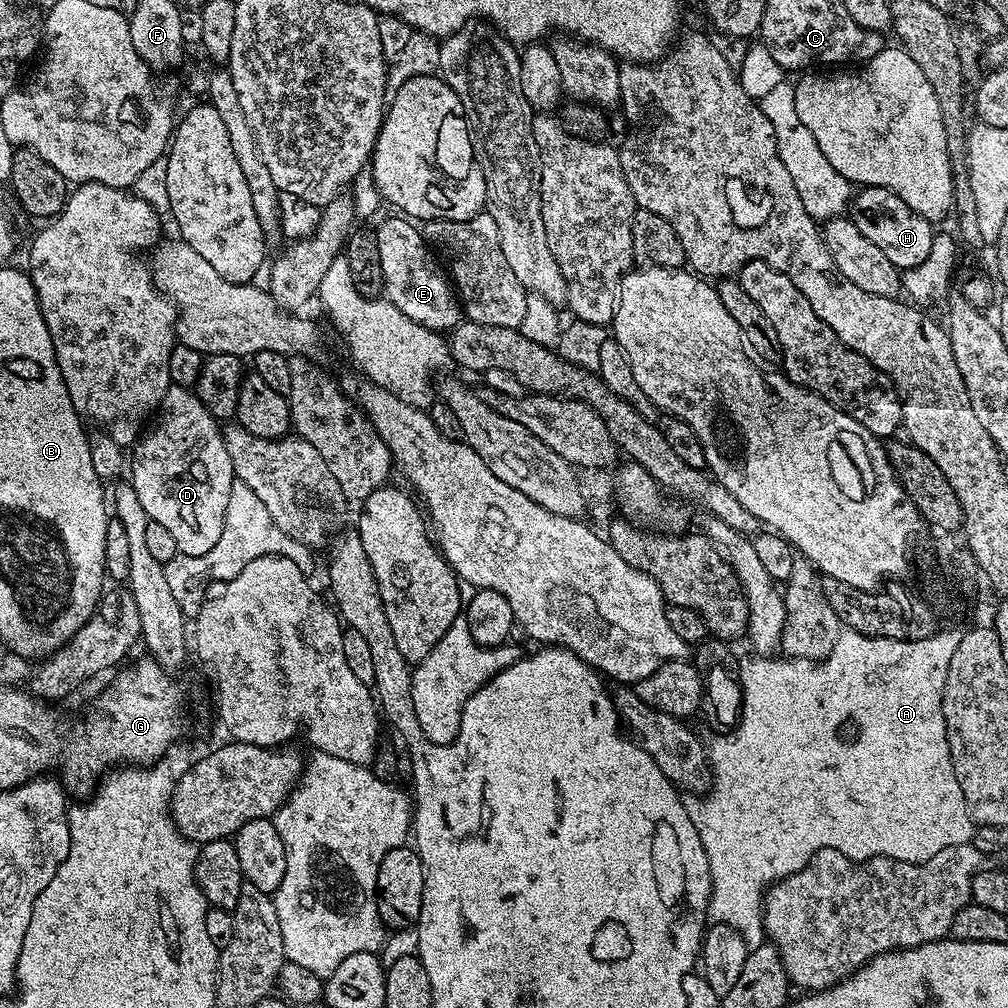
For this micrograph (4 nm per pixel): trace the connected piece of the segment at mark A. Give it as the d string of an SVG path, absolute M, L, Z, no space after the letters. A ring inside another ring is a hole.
M844 630L832 652L824 660L807 660L806 658L767 658L755 654L749 660L741 659L740 688L744 691L744 704L740 707L740 720L735 728L716 736L707 745L708 762L712 769L712 786L701 798L696 794L684 796L684 805L690 814L690 822L694 822L694 830L698 830L698 838L702 838L702 846L706 850L706 862L710 862L710 878L712 893L708 903L708 918L712 924L726 924L734 929L749 949L766 943L764 930L764 893L779 880L802 870L806 862L818 850L833 848L851 860L873 860L875 856L889 856L898 862L914 862L925 864L938 850L946 850L950 846L967 844L972 839L974 825L968 813L966 798L962 798L962 786L958 786L958 778L954 774L952 755L946 734L946 722L942 714L942 694L946 686L946 670L950 670L950 658L954 658L954 650L958 650L956 636L942 636L936 633L930 638L921 640L891 640L881 636L867 636L861 632ZM850 722L854 726L854 738L842 740L842 726Z

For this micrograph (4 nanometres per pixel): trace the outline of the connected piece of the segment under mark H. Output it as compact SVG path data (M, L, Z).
M861 187L850 201L850 218L890 262L901 270L907 270L926 262L933 255L932 228L933 221L922 218L922 214L914 214L898 194L885 188Z

